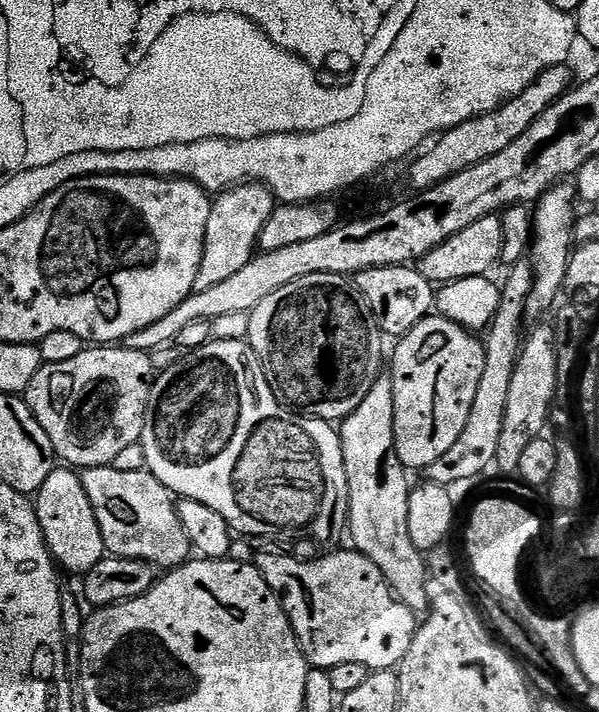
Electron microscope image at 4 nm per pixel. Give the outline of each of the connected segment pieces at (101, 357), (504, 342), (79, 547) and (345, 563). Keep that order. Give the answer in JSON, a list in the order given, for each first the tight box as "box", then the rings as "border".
[{"box":[26,346,154,470],"border":[[[88,346],[78,358],[70,358],[70,362],[41,363],[28,387],[26,401],[65,465],[76,470],[108,466],[126,446],[141,443],[154,379],[152,359],[149,353],[127,346]]]},{"box":[422,258,536,486],"border":[[[528,258],[511,264],[507,272],[508,277],[500,284],[498,310],[486,329],[486,370],[482,372],[482,382],[478,384],[478,394],[474,396],[474,406],[470,408],[466,430],[462,430],[458,442],[454,442],[454,446],[450,446],[450,450],[446,450],[442,458],[430,462],[430,466],[422,469],[423,479],[429,484],[453,486],[452,484],[460,484],[463,480],[476,480],[496,463],[502,418],[506,418],[506,397],[510,394],[514,366],[520,357],[522,337],[526,332],[526,298],[530,298],[530,290],[534,290],[536,281],[534,266]]]},{"box":[34,466,106,574],"border":[[[57,466],[34,493],[34,503],[44,541],[48,543],[48,551],[57,565],[63,571],[65,568],[79,574],[94,570],[94,566],[104,559],[106,549],[90,494],[86,494],[86,486],[80,481],[80,472],[68,466]]]},{"box":[255,550,418,670],"border":[[[262,550],[256,555],[255,565],[280,599],[280,605],[292,623],[296,641],[313,669],[327,670],[342,666],[342,662],[358,662],[370,670],[392,670],[406,658],[406,650],[410,650],[418,627],[417,613],[411,612],[396,597],[382,570],[362,553],[349,550],[332,552],[329,556],[320,554],[314,560],[297,560],[292,554],[279,556],[276,552]]]}]

